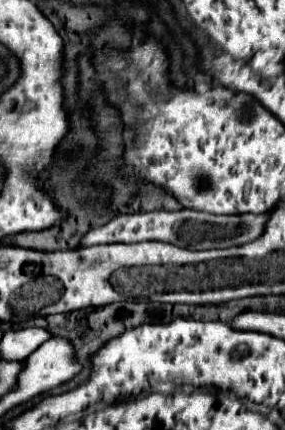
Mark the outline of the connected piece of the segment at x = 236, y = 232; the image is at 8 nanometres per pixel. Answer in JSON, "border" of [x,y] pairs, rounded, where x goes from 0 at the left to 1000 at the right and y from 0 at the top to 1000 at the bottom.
{"border":[[[621,488],[621,493],[516,493],[516,498],[425,498],[382,512],[375,521],[312,535],[284,567],[326,572],[326,567],[467,567],[467,563],[509,563],[509,558],[558,558],[593,563],[628,577],[663,581],[733,581],[733,577],[804,577],[804,572],[846,572],[881,558],[902,558],[923,544],[930,516],[944,507],[937,498],[839,498],[839,502],[754,502],[726,493],[684,493],[684,488]]]}

